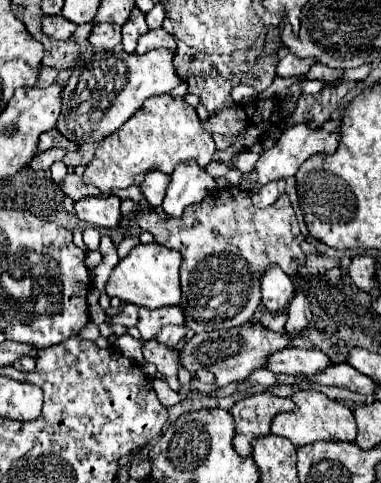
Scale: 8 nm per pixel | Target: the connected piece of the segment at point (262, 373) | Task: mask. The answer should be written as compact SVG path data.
M260 368L240 382L237 392L245 393L248 389L255 386L274 386L276 382L276 375L273 372L265 368Z

